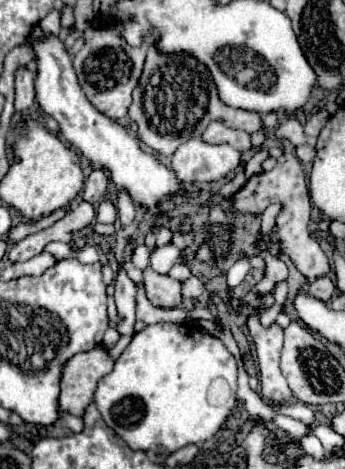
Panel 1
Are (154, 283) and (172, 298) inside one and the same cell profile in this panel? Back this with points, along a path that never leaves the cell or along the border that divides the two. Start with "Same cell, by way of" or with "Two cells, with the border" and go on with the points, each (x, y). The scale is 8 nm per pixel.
Same cell, by way of (162, 292)

